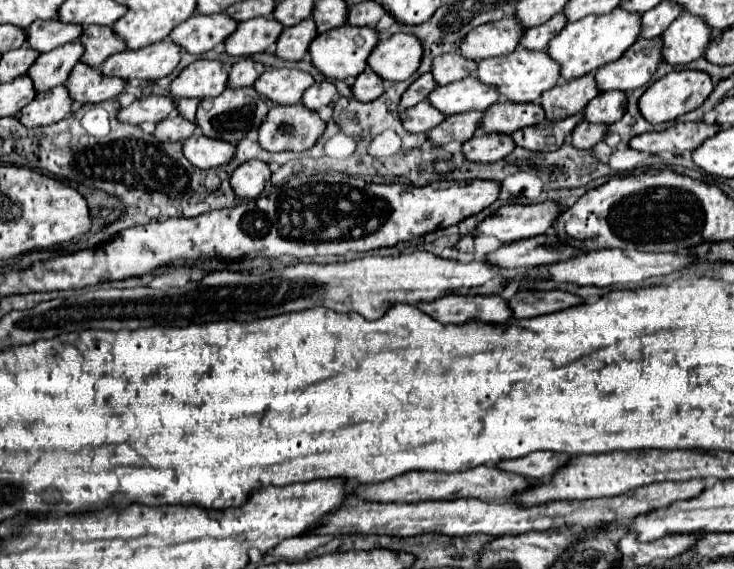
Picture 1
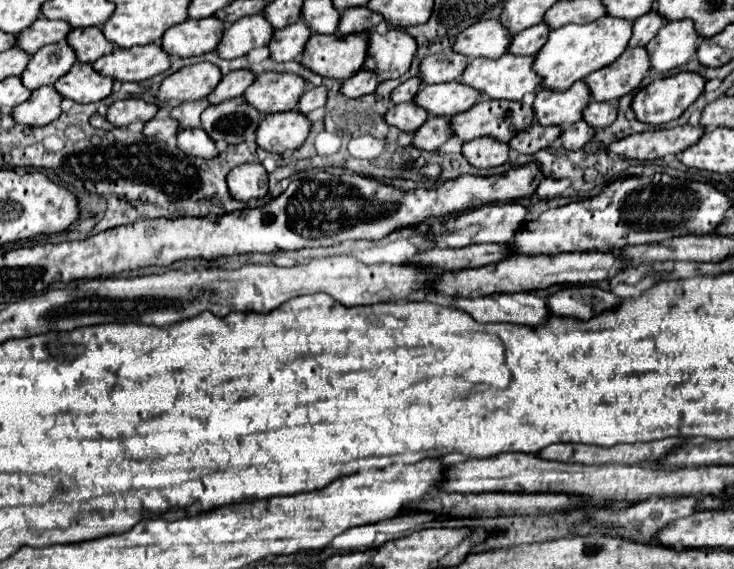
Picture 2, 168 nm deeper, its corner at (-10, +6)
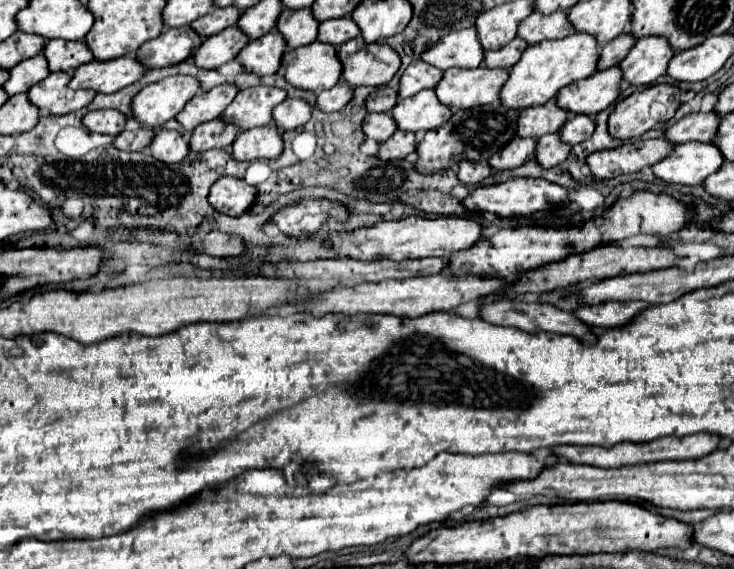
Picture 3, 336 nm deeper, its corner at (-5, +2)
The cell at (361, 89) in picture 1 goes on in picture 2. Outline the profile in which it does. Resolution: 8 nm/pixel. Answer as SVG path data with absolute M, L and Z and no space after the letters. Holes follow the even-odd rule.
M359 70L355 76L341 82L339 92L347 98L361 98L365 94L373 94L377 84L379 84L379 76L373 76L373 72L367 70Z

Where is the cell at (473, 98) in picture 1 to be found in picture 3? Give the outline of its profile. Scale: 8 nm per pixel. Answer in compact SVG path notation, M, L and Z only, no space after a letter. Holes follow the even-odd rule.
M426 88L416 96L400 100L392 110L398 128L406 132L426 132L438 128L440 124L446 124L452 114L452 108L446 108L446 104L438 104L434 88Z

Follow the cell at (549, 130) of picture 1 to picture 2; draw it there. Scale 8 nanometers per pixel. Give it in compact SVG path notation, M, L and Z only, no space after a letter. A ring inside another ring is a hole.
M531 124L527 130L519 132L513 140L509 140L509 148L515 150L517 154L535 154L547 146L551 146L559 138L561 128L543 128L539 124Z

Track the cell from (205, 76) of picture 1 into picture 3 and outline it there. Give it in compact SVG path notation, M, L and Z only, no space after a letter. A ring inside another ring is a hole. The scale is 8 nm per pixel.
M170 76L166 80L148 84L132 100L132 116L146 128L156 130L166 120L176 118L192 96L198 92L198 80L192 76Z

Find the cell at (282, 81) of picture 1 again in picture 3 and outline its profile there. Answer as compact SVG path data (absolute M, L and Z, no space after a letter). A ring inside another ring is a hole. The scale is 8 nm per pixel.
M254 86L238 92L236 100L222 112L222 120L236 124L240 130L266 126L272 122L272 110L286 100L286 90L272 86Z

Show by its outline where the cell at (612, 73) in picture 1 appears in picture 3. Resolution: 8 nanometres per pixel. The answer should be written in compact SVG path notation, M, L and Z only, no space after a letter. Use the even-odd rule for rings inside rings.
M618 66L606 68L602 72L594 72L594 76L586 80L578 80L568 84L558 92L558 106L572 114L588 114L594 116L614 104L620 96L622 86L622 70Z

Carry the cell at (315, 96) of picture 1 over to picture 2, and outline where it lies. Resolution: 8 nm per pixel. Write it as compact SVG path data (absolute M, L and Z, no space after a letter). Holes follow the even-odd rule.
M321 86L321 88L313 88L313 90L305 92L305 94L299 98L297 110L307 116L309 112L325 106L325 100L327 100L327 88L323 88L323 86Z

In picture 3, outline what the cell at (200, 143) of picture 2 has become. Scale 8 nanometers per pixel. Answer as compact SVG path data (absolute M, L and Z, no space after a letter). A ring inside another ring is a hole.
M158 130L150 144L152 156L166 164L182 162L190 154L190 142L176 130Z

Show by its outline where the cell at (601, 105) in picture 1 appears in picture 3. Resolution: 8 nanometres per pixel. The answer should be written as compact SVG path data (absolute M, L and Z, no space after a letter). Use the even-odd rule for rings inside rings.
M570 116L562 126L562 140L568 144L580 144L594 134L594 120L590 116Z

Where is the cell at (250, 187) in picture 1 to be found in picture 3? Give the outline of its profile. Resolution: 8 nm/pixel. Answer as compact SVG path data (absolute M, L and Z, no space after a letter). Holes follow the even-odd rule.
M220 176L210 188L210 204L228 216L242 216L256 200L256 186L242 178Z

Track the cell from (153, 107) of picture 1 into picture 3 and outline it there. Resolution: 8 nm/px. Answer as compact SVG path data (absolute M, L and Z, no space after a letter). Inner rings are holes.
M94 110L84 116L84 126L90 132L100 132L100 134L120 134L126 128L128 116L122 116L122 112L114 110Z

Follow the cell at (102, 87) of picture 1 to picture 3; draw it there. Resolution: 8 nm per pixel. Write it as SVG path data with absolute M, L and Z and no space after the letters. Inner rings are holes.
M52 72L46 80L28 90L30 102L40 110L48 110L50 114L70 114L94 100L96 92L90 90L72 90L68 82L72 80L72 72Z

